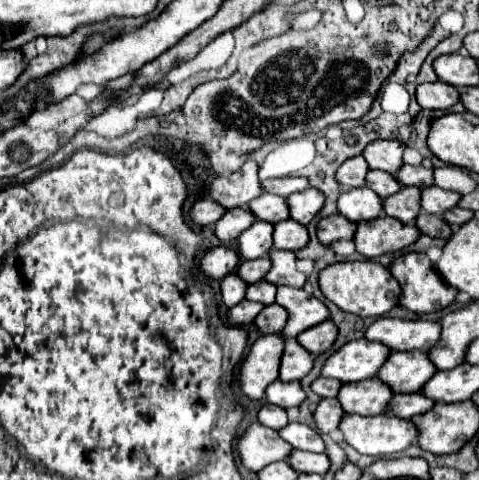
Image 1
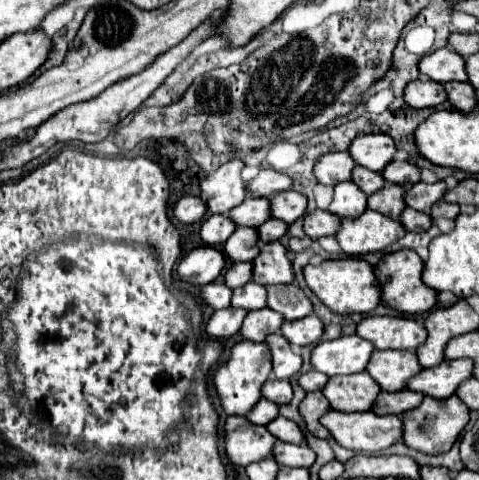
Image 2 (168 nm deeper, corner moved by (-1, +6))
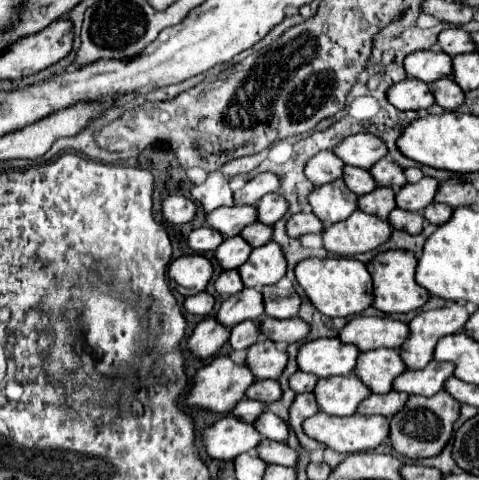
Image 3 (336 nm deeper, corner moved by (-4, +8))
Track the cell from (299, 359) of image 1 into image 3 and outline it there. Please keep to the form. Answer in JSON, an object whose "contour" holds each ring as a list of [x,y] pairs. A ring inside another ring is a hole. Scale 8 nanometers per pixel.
{"contour":[[[260,340],[248,348],[246,364],[256,378],[276,380],[288,364],[288,354],[276,346],[272,340]]]}

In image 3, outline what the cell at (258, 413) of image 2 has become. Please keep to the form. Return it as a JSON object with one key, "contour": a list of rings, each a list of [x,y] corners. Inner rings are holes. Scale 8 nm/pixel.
{"contour":[[[246,398],[246,400],[242,400],[240,404],[236,404],[236,408],[232,410],[232,414],[234,414],[236,418],[248,422],[248,424],[254,424],[256,418],[260,416],[260,412],[264,412],[264,408],[266,408],[266,404],[260,404],[258,400],[248,400],[248,398]]]}

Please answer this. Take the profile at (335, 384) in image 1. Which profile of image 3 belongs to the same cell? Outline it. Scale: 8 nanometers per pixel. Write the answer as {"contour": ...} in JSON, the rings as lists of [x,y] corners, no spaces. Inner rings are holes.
{"contour":[[[298,370],[296,374],[290,376],[290,388],[296,394],[300,394],[300,392],[312,392],[312,388],[316,386],[316,380],[318,380],[318,376],[312,376],[308,372],[300,372]]]}

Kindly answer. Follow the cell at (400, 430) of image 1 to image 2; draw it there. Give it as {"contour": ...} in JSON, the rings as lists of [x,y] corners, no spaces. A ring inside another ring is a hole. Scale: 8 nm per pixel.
{"contour":[[[329,410],[319,420],[335,438],[337,444],[343,448],[355,450],[355,452],[379,452],[389,448],[391,444],[401,440],[401,420],[399,416],[377,416],[371,410],[369,412],[353,412],[353,414],[341,414],[335,410]]]}

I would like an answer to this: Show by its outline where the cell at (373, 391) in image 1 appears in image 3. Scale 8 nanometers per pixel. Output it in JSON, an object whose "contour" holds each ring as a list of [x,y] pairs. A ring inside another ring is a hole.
{"contour":[[[350,372],[346,376],[330,376],[318,380],[314,394],[322,412],[334,416],[352,416],[358,404],[372,392],[362,384],[362,380],[358,380],[354,372]]]}

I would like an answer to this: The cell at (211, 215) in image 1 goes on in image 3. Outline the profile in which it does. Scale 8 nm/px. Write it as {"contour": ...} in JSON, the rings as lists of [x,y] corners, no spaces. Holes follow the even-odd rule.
{"contour":[[[166,196],[162,200],[162,214],[164,220],[170,224],[186,224],[196,214],[196,204],[184,196]]]}

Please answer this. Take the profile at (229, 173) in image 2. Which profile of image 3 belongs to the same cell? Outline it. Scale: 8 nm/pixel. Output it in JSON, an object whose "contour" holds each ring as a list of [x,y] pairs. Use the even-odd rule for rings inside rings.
{"contour":[[[214,170],[200,186],[192,186],[192,198],[198,204],[202,204],[206,212],[212,212],[220,206],[234,206],[234,198],[228,182],[230,182],[228,176],[224,176],[220,170]]]}

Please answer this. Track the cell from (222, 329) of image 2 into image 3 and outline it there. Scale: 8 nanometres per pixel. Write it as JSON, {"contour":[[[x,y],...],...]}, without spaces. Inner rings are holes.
{"contour":[[[204,318],[188,338],[188,348],[198,358],[208,358],[228,342],[230,330],[232,328],[224,328],[224,324],[220,324],[216,318]]]}

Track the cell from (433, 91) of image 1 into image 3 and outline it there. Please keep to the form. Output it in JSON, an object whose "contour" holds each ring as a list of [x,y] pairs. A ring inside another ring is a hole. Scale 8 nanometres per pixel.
{"contour":[[[406,78],[398,84],[394,84],[388,90],[388,100],[398,110],[426,110],[434,104],[434,96],[432,96],[428,84],[424,84],[416,78]]]}

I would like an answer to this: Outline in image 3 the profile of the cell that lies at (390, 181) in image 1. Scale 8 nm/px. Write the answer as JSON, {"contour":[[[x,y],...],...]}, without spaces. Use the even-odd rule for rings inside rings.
{"contour":[[[346,166],[342,178],[348,184],[348,188],[352,192],[356,192],[358,196],[368,194],[368,192],[372,192],[376,188],[376,184],[374,184],[376,180],[372,180],[372,174],[368,170],[360,170],[356,166]]]}

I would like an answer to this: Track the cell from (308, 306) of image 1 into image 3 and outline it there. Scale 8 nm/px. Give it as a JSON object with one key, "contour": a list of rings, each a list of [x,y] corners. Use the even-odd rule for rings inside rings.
{"contour":[[[268,286],[262,288],[262,296],[264,296],[264,306],[266,306],[266,314],[270,318],[294,318],[296,312],[300,310],[300,294],[292,288],[286,296],[278,296],[276,294],[276,286]]]}

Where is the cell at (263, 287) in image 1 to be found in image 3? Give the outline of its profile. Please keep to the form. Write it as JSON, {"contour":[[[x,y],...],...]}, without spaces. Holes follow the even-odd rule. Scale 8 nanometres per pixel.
{"contour":[[[244,288],[242,292],[232,294],[222,302],[216,318],[224,326],[236,326],[244,320],[258,320],[262,314],[264,314],[264,300],[260,296],[260,290]]]}

